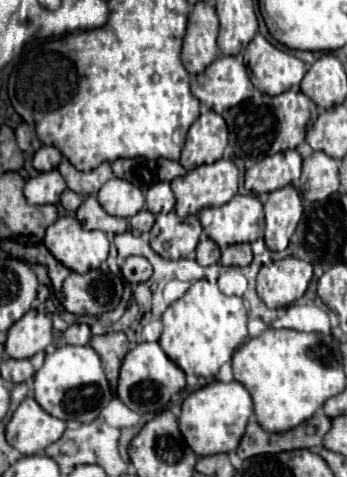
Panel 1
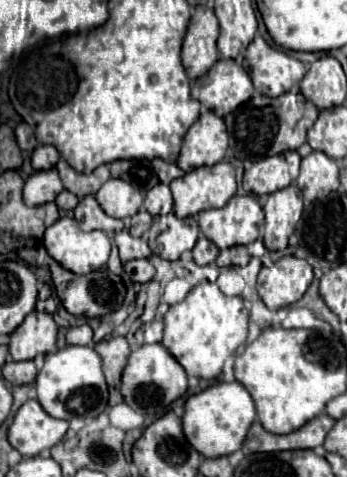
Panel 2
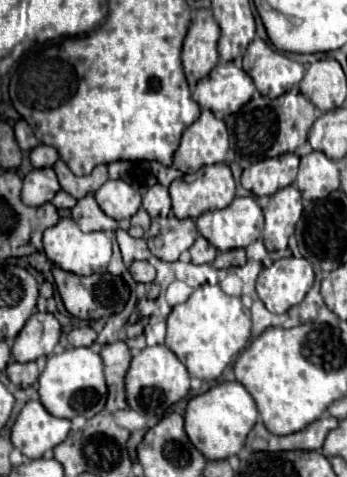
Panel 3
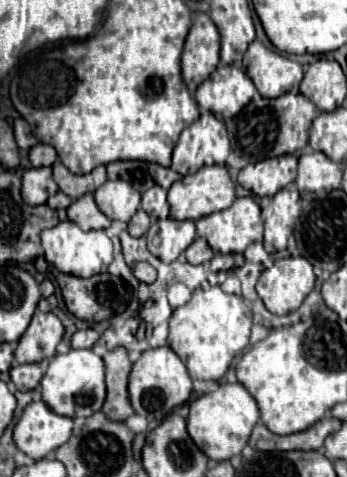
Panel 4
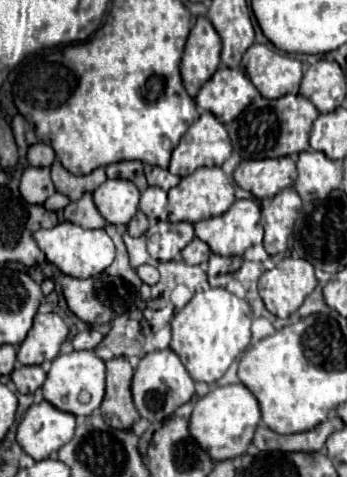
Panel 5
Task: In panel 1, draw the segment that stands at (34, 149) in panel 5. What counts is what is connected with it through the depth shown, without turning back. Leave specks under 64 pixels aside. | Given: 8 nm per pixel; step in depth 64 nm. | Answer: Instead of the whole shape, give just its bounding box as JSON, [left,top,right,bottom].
[32,146,62,172]

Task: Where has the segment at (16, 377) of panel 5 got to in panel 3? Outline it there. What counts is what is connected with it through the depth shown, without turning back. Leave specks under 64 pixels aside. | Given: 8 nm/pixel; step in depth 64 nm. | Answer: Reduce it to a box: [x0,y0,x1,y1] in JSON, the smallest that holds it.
[6,362,40,388]

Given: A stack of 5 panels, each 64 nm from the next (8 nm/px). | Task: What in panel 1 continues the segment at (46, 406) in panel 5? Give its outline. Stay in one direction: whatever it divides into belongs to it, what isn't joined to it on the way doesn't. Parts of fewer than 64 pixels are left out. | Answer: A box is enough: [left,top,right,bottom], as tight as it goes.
[6,398,66,456]

